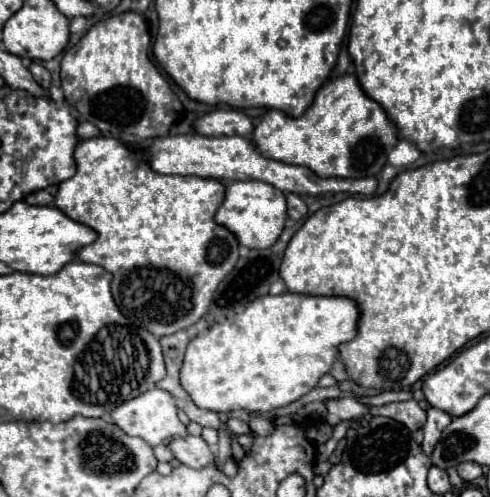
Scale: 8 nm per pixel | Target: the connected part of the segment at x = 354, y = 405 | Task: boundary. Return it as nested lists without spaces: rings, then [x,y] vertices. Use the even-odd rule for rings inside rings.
[[[355,397],[329,399],[329,401],[325,401],[325,405],[329,411],[329,425],[333,425],[333,427],[345,419],[361,419],[369,411],[369,405],[359,403]]]

